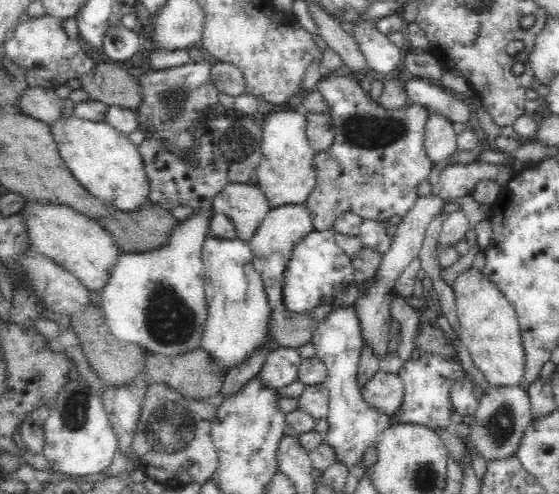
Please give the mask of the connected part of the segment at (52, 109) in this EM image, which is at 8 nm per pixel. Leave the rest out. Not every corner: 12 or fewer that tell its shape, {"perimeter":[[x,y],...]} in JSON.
{"perimeter":[[28,87],[17,110],[50,126],[65,101],[54,90]]}

